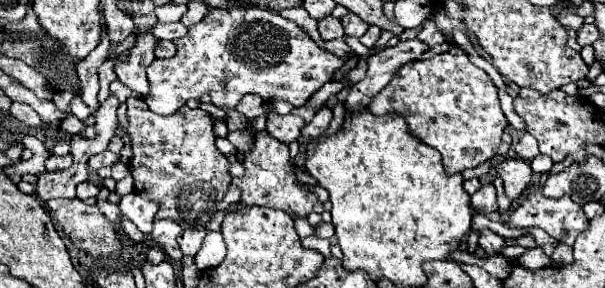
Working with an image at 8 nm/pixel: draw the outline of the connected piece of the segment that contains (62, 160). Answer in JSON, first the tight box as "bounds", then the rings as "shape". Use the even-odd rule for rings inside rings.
{"bounds":[46,154,72,172],"shape":[[[68,154],[68,156],[50,156],[46,160],[46,170],[50,170],[50,172],[66,170],[70,166],[72,166],[72,154]]]}

